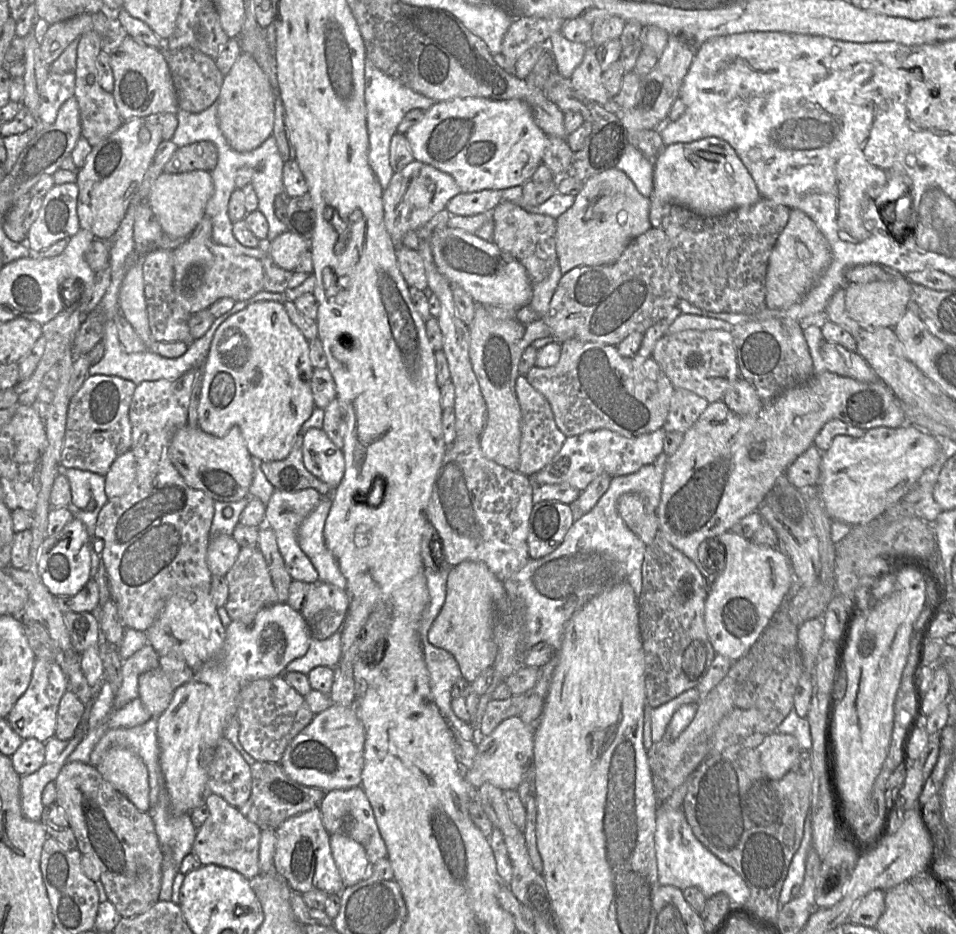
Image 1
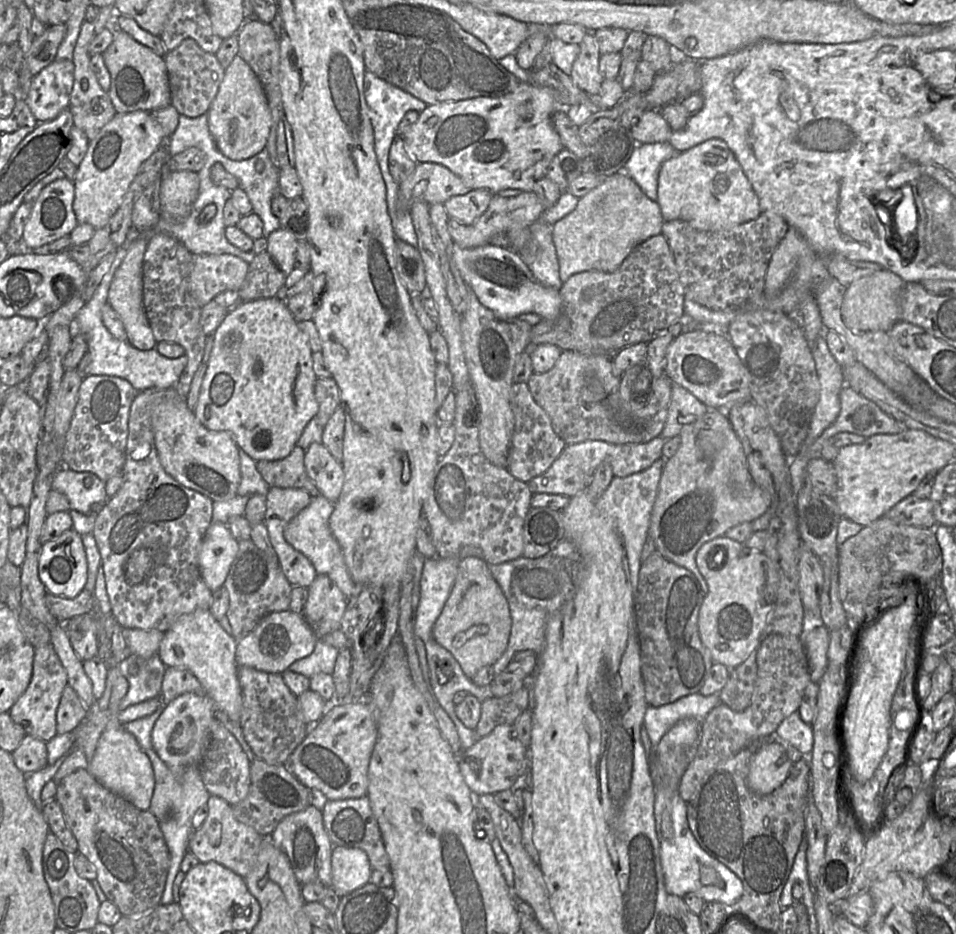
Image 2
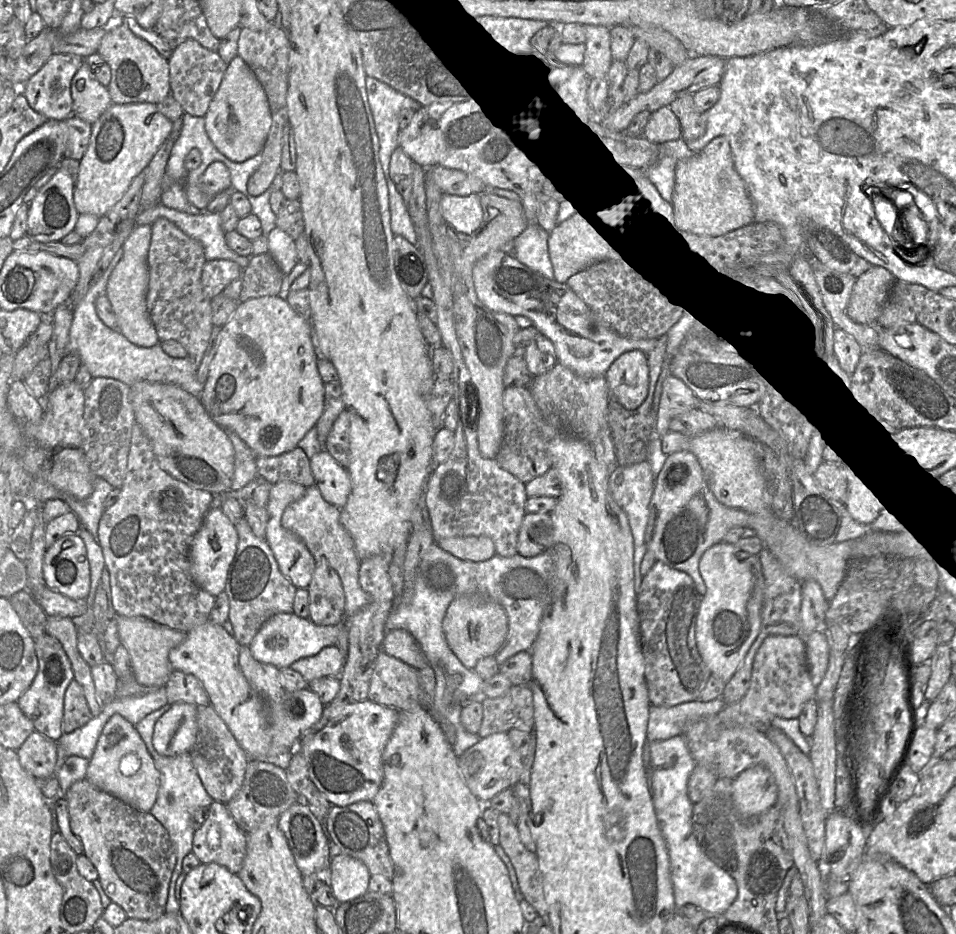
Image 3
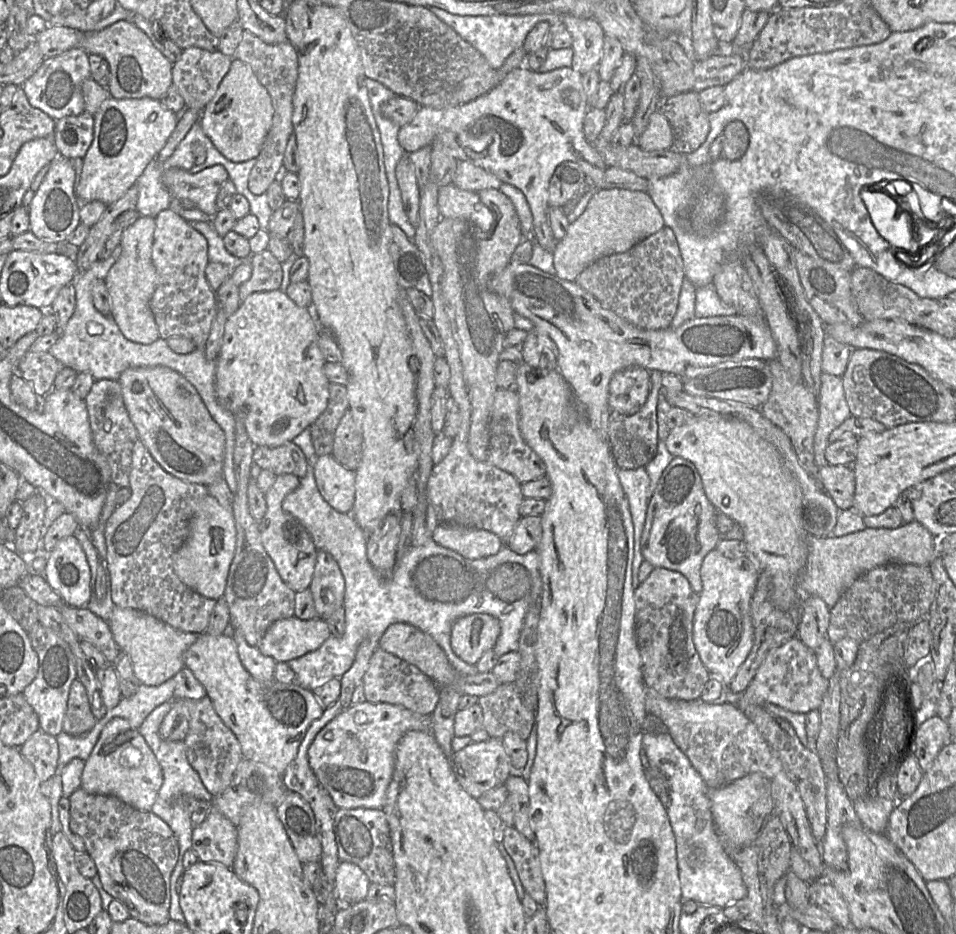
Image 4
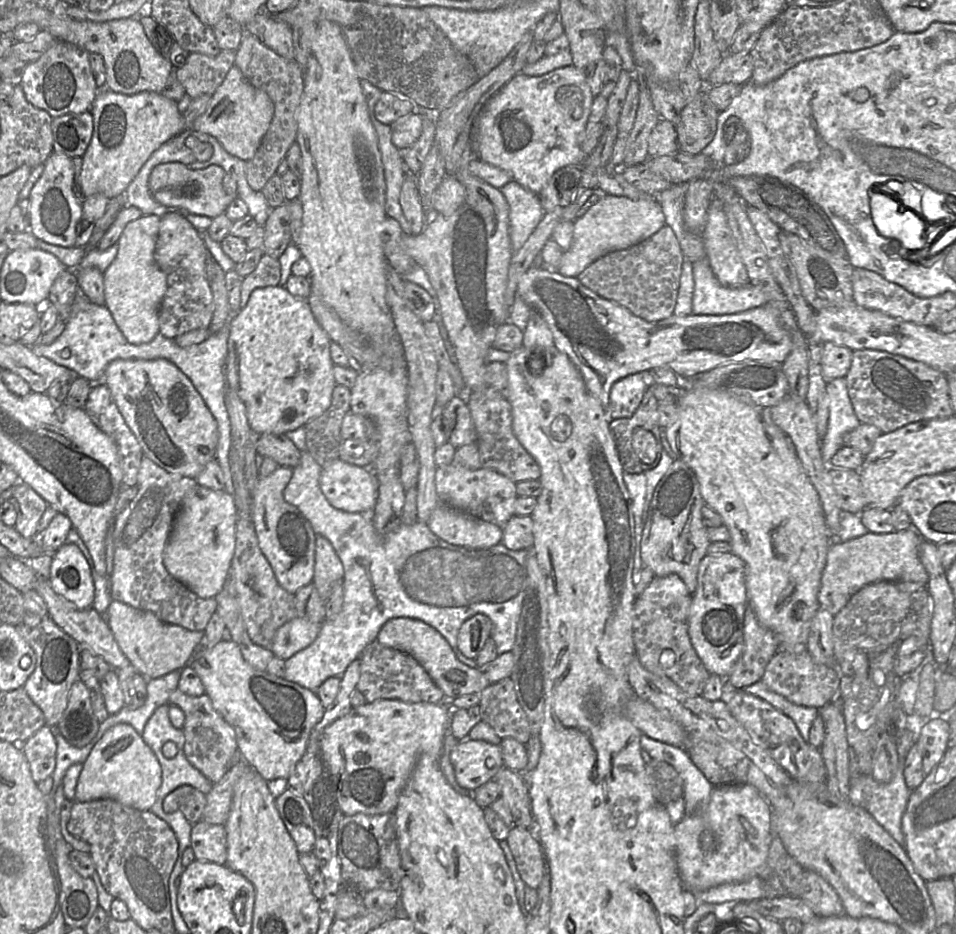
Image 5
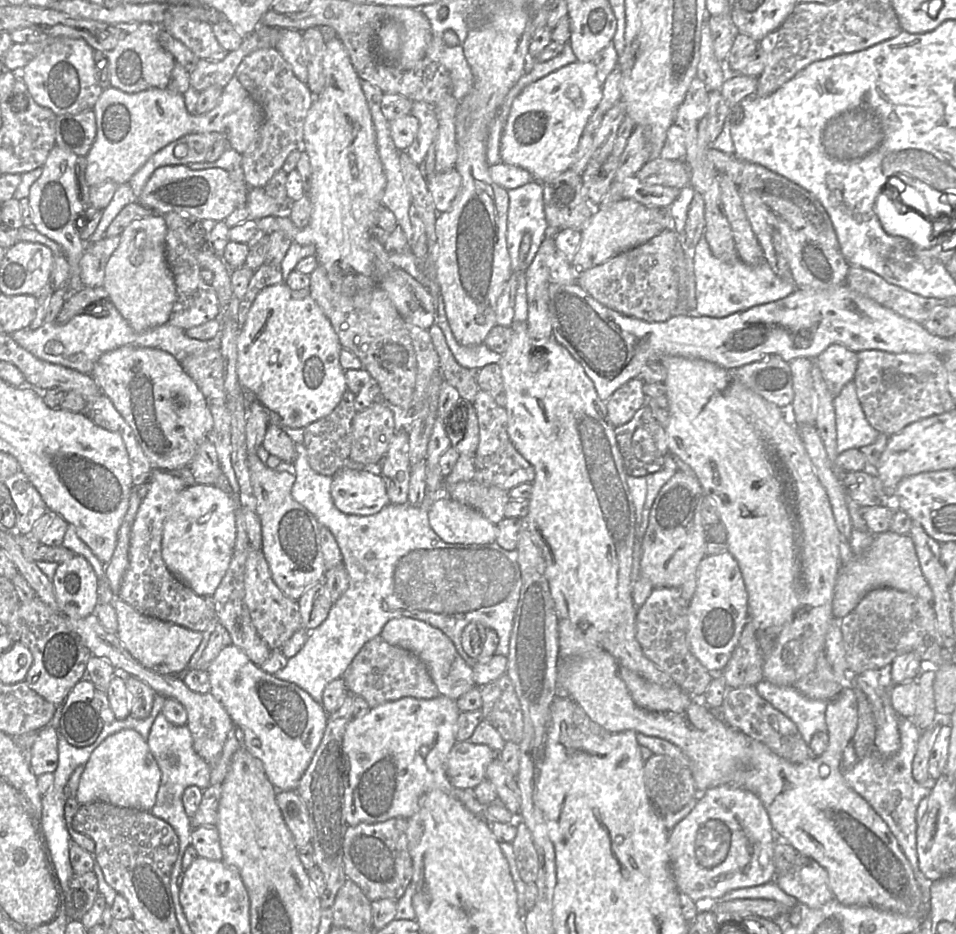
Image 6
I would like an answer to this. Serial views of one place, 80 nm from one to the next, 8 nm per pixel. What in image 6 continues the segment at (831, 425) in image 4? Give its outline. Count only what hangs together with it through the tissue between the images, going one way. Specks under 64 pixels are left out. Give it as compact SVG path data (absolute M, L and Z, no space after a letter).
M852 381L847 383L839 395L833 398L833 407L838 454L849 449L861 449L876 441L879 432L866 419Z

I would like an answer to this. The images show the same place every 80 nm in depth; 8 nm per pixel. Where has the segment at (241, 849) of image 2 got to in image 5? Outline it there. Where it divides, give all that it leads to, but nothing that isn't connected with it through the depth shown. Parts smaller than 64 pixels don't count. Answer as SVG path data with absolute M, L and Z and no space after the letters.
M199 821L191 831L191 848L195 859L226 865L227 841L223 825Z

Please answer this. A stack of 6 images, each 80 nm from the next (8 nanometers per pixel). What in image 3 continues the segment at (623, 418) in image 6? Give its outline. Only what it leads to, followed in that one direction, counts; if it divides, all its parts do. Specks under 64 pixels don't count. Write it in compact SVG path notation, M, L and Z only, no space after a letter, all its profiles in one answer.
M631 350L618 357L605 374L612 401L634 411L649 393L648 356L641 350Z

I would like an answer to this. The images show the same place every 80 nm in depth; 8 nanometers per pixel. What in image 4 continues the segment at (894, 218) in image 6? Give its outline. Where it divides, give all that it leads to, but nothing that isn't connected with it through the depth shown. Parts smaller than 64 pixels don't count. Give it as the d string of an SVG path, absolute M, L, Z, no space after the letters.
M863 190L861 196L878 233L894 247L905 248L916 255L929 246L916 245L915 224L902 208L887 194Z

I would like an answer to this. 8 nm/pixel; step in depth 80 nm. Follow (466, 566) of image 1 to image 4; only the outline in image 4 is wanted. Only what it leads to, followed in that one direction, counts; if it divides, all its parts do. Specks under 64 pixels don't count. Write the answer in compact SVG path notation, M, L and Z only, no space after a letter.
M483 613L458 618L451 628L451 647L464 662L476 665L482 655L494 648L500 634L499 621Z

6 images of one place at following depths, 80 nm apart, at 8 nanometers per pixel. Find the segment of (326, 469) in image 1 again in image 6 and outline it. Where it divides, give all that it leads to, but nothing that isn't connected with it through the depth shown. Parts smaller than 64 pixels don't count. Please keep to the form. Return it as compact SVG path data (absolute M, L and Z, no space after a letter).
M342 467L334 476L331 484L331 497L335 506L345 514L368 516L380 512L391 504L385 483L376 468L361 470Z

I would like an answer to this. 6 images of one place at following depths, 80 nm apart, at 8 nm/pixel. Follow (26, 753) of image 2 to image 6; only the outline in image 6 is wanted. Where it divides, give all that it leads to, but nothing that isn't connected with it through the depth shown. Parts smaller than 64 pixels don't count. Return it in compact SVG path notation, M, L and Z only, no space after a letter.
M49 724L39 731L29 754L29 764L38 777L45 773L54 773L58 759L58 730Z

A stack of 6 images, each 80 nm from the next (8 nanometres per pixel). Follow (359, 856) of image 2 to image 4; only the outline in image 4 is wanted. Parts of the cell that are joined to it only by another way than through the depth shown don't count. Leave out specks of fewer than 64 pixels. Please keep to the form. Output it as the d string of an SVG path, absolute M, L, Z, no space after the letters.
M341 861L336 870L334 891L341 904L355 904L366 899L370 881L356 864Z

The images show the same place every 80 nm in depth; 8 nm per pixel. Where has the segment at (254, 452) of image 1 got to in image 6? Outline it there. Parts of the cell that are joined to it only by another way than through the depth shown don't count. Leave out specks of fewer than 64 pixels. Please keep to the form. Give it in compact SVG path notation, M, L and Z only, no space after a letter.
M284 282L263 288L255 297L247 314L243 327L237 337L237 376L248 398L257 400L267 411L268 424L278 427L305 428L311 423L329 415L339 404L343 394L348 390L345 370L340 364L340 352L343 349L339 338L322 309L310 296L309 289L292 290Z

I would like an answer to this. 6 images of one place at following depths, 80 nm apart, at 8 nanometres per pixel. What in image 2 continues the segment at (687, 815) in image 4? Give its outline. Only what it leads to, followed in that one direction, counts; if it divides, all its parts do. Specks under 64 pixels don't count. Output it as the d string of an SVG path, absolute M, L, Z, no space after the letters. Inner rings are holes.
M686 718L676 723L661 738L654 748L654 761L650 762L653 783L655 785L654 815L656 833L660 843L661 865L665 878L665 888L668 894L684 897L693 892L701 897L705 903L720 902L731 908L743 894L741 880L724 864L711 857L698 844L693 836L687 820L687 802L678 791L678 785L687 767L689 759L684 753L694 744L699 744L700 722L694 718ZM702 868L713 868L724 882L724 888L716 885L703 885L700 880Z

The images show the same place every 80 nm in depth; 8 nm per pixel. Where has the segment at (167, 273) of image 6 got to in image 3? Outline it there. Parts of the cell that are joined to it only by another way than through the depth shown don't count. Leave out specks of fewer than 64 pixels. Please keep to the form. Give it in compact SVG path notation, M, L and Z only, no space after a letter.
M152 225L136 226L124 242L124 254L112 272L106 287L117 317L118 330L131 343L139 347L150 348L160 343L155 326L147 309L148 290L148 252L152 237Z

